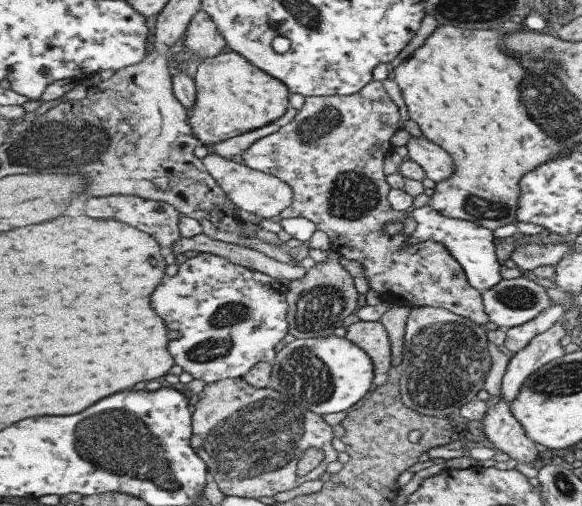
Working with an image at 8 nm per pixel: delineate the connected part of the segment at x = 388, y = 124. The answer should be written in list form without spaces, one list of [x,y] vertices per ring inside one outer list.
[[[373,79],[365,88],[362,89],[361,92],[357,92],[355,95],[307,97],[304,105],[289,123],[280,127],[280,129],[273,134],[269,134],[269,136],[257,140],[255,144],[251,145],[251,147],[242,154],[242,157],[245,165],[250,166],[255,170],[263,171],[273,176],[278,176],[281,180],[286,181],[287,184],[290,184],[294,188],[295,200],[291,203],[290,207],[287,207],[287,210],[282,212],[280,217],[282,219],[307,218],[307,220],[312,220],[315,222],[317,230],[322,230],[323,233],[328,235],[331,248],[333,250],[341,253],[343,256],[350,257],[351,260],[362,261],[364,264],[365,274],[367,274],[369,283],[371,283],[371,289],[379,294],[382,302],[387,302],[389,304],[401,304],[408,307],[432,306],[451,309],[451,312],[459,314],[459,316],[466,316],[469,319],[475,320],[475,322],[480,325],[485,324],[485,322],[491,320],[488,318],[487,311],[485,311],[482,291],[471,286],[471,283],[465,274],[465,269],[463,269],[463,265],[449,254],[449,250],[447,250],[445,245],[430,240],[427,240],[427,242],[405,245],[405,240],[408,239],[409,236],[403,236],[404,230],[401,230],[402,232],[395,237],[386,236],[385,231],[387,224],[391,222],[401,222],[401,224],[403,224],[406,216],[406,212],[395,210],[395,208],[391,206],[390,192],[393,188],[389,184],[388,176],[385,175],[385,158],[387,158],[387,154],[389,154],[389,152],[391,152],[391,148],[393,148],[391,138],[393,138],[393,136],[397,134],[397,130],[399,130],[399,118],[401,118],[401,114],[399,114],[399,106],[397,106],[397,104],[393,102],[393,98],[385,92],[383,81]]]

